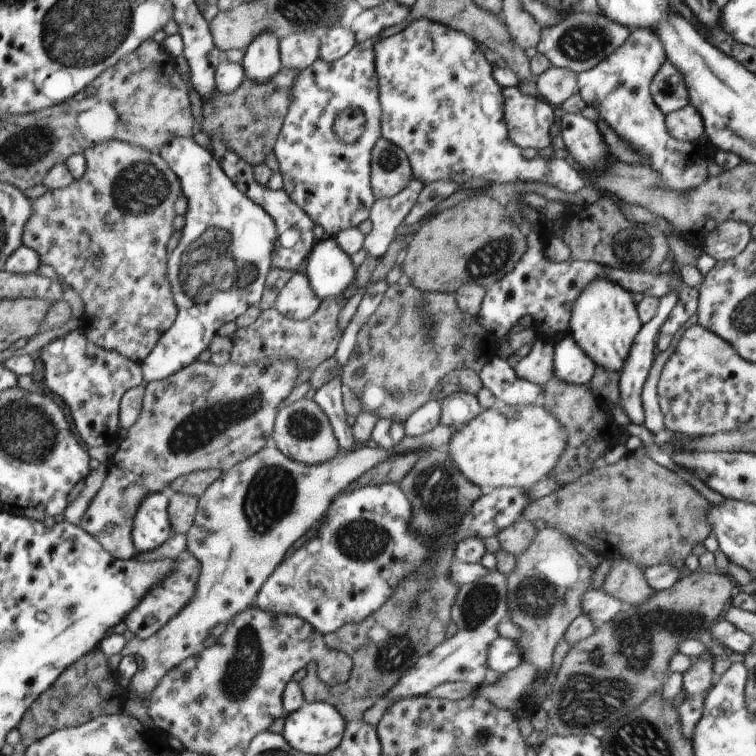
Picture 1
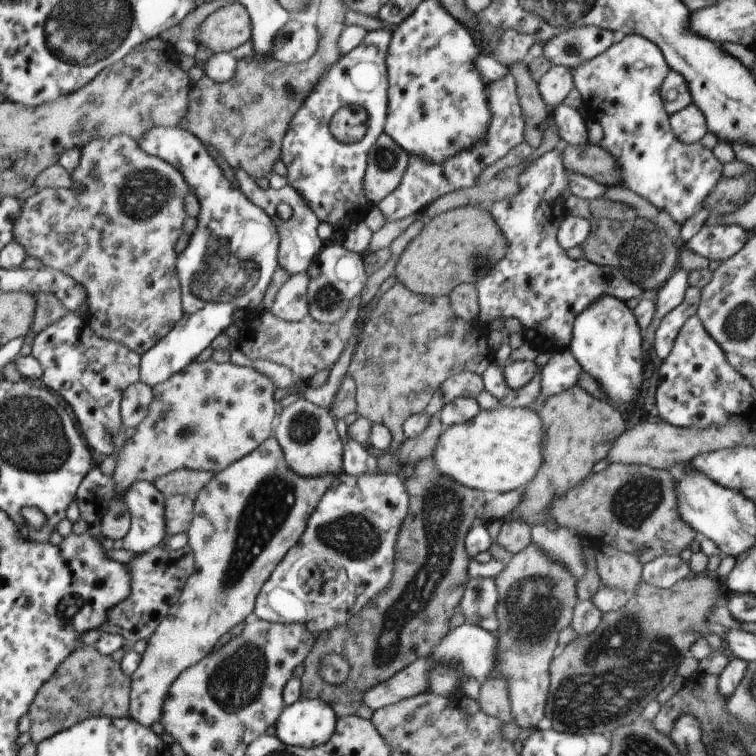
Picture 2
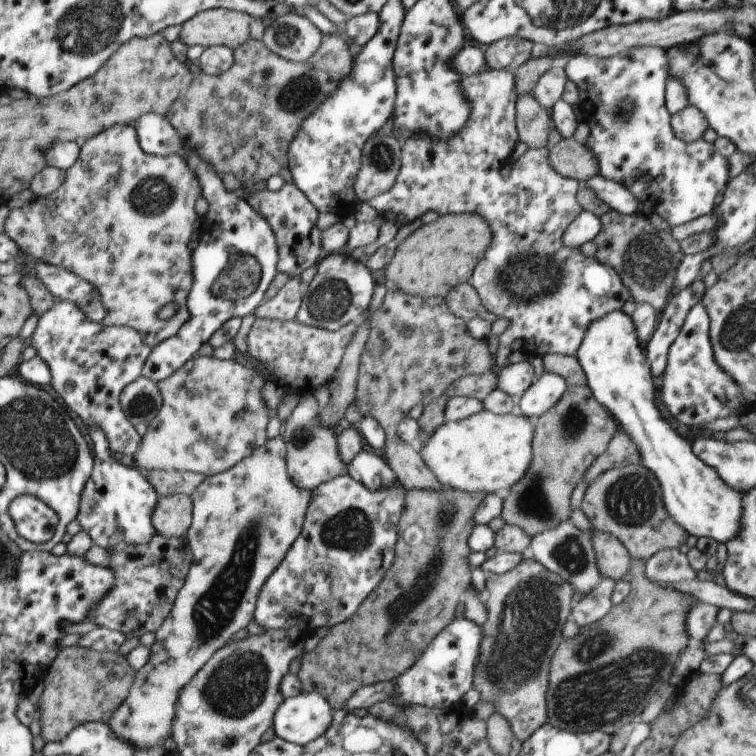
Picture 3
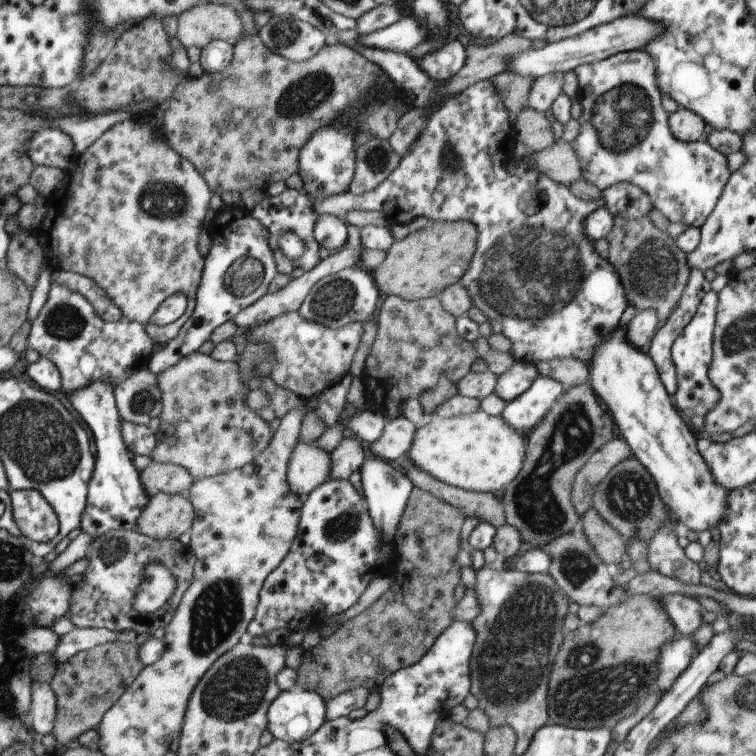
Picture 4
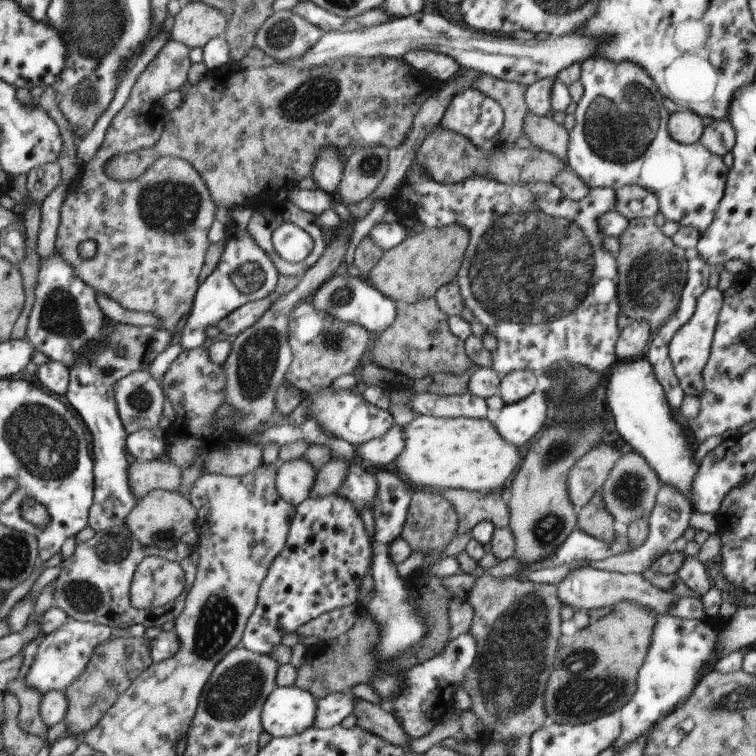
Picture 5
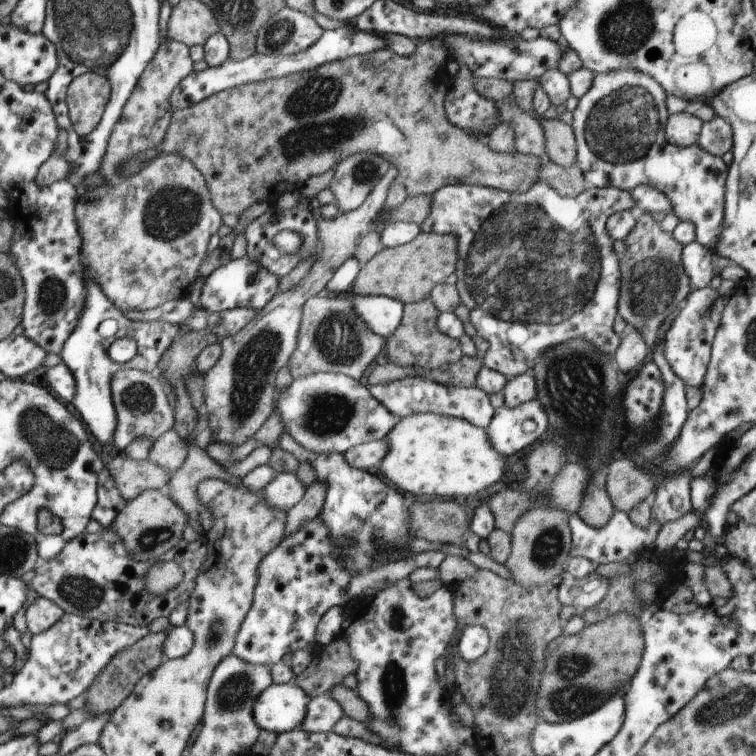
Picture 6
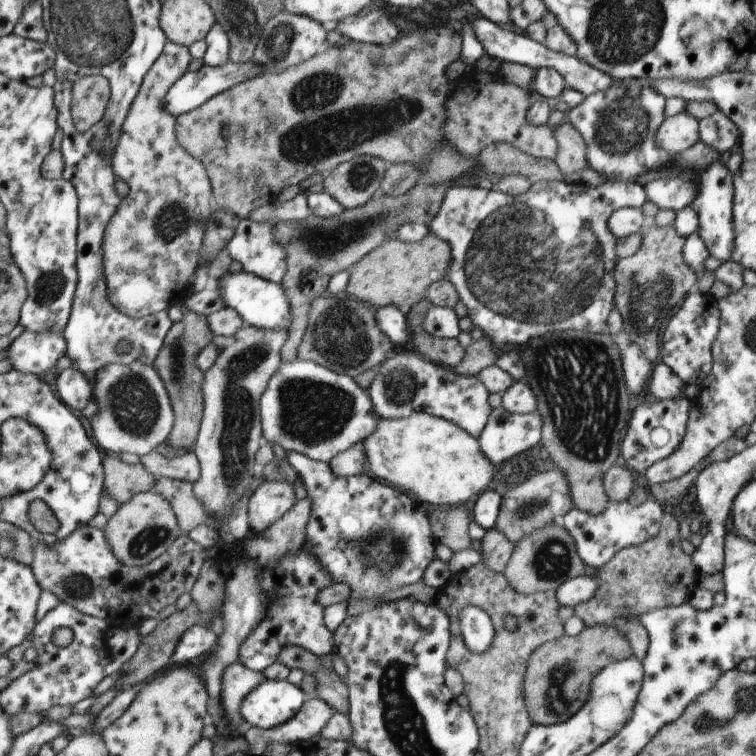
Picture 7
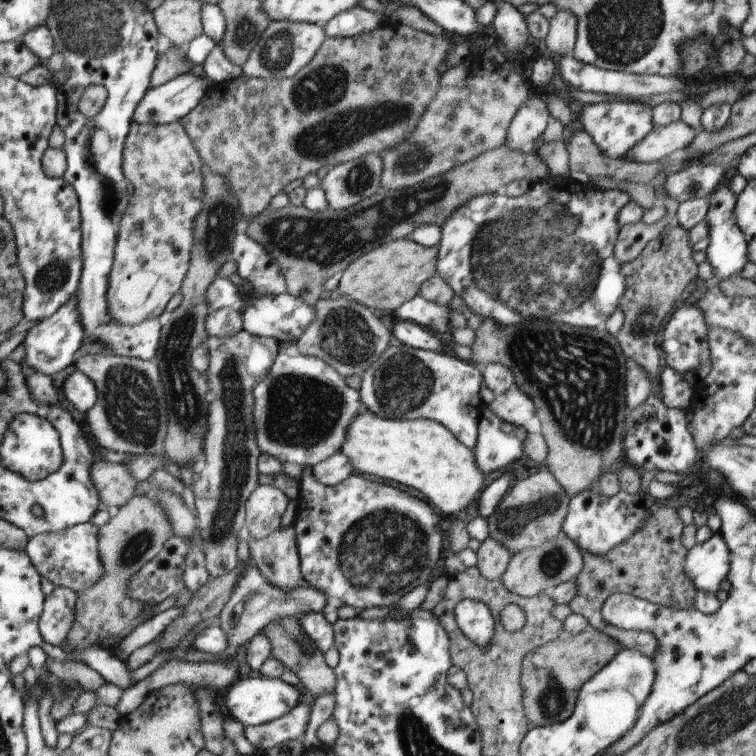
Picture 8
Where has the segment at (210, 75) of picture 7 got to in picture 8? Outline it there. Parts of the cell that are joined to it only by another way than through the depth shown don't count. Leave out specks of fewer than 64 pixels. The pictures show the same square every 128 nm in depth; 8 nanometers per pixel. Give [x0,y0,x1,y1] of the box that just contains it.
[131,72,215,124]

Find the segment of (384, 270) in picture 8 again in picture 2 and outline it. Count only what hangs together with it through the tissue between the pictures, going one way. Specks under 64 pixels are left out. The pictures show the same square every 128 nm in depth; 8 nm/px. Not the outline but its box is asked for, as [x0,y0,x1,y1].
[396,204,508,297]

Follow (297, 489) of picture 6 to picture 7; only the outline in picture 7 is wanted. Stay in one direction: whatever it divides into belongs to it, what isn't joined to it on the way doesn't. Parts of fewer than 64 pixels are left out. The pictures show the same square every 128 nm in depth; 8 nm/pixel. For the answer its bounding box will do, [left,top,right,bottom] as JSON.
[247,481,296,535]

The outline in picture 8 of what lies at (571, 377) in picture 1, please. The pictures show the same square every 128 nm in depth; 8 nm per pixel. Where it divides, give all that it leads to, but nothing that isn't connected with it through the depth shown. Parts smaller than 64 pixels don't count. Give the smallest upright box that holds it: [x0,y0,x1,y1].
[473,408,528,474]

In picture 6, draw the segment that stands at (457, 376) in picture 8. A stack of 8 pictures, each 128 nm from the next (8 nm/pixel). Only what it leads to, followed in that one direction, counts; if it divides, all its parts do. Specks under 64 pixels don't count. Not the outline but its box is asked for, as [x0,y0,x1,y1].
[368,378,495,429]

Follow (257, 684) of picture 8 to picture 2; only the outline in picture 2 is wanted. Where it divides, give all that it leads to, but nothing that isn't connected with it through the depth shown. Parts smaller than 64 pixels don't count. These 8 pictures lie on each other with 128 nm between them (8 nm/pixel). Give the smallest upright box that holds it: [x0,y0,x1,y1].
[275,697,338,748]

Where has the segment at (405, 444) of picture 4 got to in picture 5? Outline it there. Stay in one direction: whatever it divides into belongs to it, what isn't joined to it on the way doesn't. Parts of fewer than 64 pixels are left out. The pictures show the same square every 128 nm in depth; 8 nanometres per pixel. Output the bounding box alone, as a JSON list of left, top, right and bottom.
[356,424,404,466]

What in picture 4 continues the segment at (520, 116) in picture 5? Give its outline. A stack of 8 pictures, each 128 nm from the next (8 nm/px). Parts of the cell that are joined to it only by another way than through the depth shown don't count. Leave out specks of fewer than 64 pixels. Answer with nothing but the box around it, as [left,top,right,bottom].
[491,70,536,125]

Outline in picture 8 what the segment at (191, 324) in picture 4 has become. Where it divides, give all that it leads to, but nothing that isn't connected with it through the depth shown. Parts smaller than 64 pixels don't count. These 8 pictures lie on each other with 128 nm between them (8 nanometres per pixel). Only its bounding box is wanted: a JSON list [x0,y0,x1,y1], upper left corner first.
[238,282,316,342]

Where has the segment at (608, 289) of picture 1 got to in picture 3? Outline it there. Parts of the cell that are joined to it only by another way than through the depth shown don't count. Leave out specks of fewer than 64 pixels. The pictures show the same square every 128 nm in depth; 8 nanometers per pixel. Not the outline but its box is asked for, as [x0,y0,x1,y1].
[575,310,742,544]

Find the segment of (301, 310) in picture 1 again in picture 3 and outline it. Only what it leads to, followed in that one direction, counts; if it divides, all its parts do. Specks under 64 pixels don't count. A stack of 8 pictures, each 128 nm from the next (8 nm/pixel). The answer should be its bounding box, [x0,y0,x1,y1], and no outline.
[254,266,316,321]

